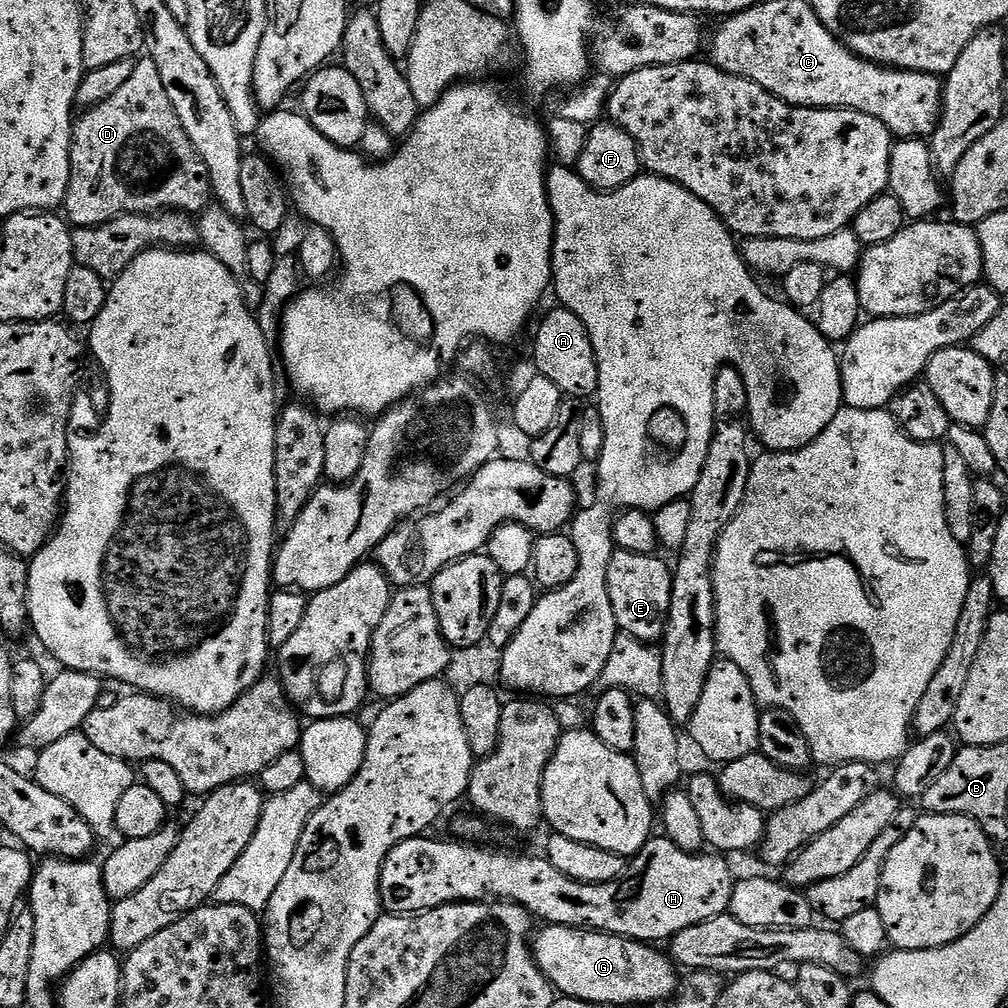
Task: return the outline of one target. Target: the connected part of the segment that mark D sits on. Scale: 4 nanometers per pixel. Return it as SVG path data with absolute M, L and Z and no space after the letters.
M137 59L134 74L130 74L124 85L83 115L75 121L72 130L72 177L62 205L63 211L68 211L69 225L93 228L119 216L150 216L157 212L199 214L213 203L208 168L190 138L186 138L186 130L182 130L174 106L170 106L166 86L162 86L158 66L152 60Z

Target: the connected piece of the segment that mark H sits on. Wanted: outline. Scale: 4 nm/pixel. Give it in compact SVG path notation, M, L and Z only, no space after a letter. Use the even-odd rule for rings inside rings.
M421 834L415 836L412 840L404 840L401 844L396 844L394 850L390 850L390 854L380 871L380 907L385 913L415 914L417 912L425 912L431 908L437 908L443 904L458 904L461 902L511 902L513 904L520 904L527 912L532 913L537 921L544 920L540 922L548 926L564 924L568 928L590 928L598 932L609 932L612 936L624 936L628 940L643 940L645 942L660 942L656 940L664 940L664 942L668 942L682 930L686 930L686 926L694 926L698 922L706 922L715 916L725 915L728 912L730 898L732 897L734 875L732 876L732 868L724 861L727 859L723 855L708 854L712 856L704 856L705 854L693 854L686 850L678 850L678 846L674 846L674 842L670 842L668 837L663 834L648 839L646 846L642 846L642 850L631 857L630 863L620 879L614 882L606 882L605 884L574 882L570 878L566 878L566 874L554 870L552 863L543 855L511 856L508 852L495 852L492 848L479 848L481 845L476 842L453 842L451 839L448 839L449 841L427 840L428 838L427 835Z

